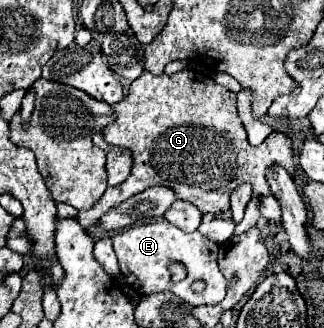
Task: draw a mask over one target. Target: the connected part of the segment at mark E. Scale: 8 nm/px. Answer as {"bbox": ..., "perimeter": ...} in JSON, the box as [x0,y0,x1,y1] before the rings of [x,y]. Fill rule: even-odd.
{"bbox":[112,220,228,306],"perimeter":[[[156,220],[156,222],[132,226],[120,234],[116,234],[112,238],[112,242],[114,242],[114,252],[118,256],[118,262],[120,262],[120,272],[126,280],[126,284],[132,290],[136,290],[138,294],[154,294],[154,292],[162,292],[162,290],[172,290],[176,296],[180,296],[184,302],[188,302],[192,306],[218,304],[226,294],[228,284],[226,284],[226,280],[218,268],[218,262],[216,262],[218,244],[208,240],[200,232],[186,234],[166,220]],[[172,262],[184,264],[184,268],[188,272],[184,280],[172,282],[170,270],[168,270],[168,266]],[[196,280],[204,282],[202,292],[192,290],[192,284]]]}

